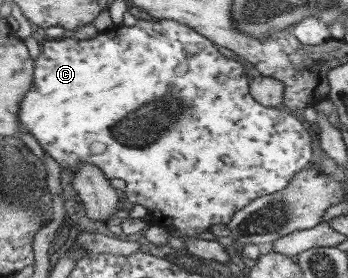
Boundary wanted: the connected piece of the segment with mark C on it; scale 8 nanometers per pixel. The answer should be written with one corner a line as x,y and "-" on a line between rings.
163,19
163,22
147,22
147,20
138,20
133,27
115,27
109,31
98,32
96,37
87,40
75,39
75,37
69,37
65,39
53,39
50,42
44,42
42,44
42,52
34,61
36,69
34,72
34,86
31,87
31,90
26,94
26,98
22,100
21,112
20,112
20,124
22,125
23,130
27,130
37,141
38,144
59,164
60,168
66,168
66,170
71,170
75,175
76,170
80,168
84,162
89,164
94,164
102,169
106,173
107,178
110,178
112,181
114,179
122,179
126,183
126,202
131,204
140,204
141,206
147,209
147,214
152,217
152,222
159,224
163,227
167,227
172,234
171,241
167,243
167,248
171,247
175,250
181,250
187,248
187,240
191,240
191,237
197,237
199,232
209,231
211,226
215,224
224,224
228,225
234,218
235,214
239,211
242,211
243,208
249,206
254,200
261,198
262,196
267,196
275,194
276,192
281,192
285,190
291,180
294,178
295,174
298,174
304,167
307,166
307,162
311,160
311,136
305,132
303,124
291,116
285,110
278,110
276,107
271,108
267,105
261,104
259,101
254,99
252,94
249,94
249,78
247,75
250,73
241,63
235,62
235,59
231,59
228,56
228,53
220,48
213,41
209,40
206,36
203,36
195,28
191,28
186,24
181,24
177,20

